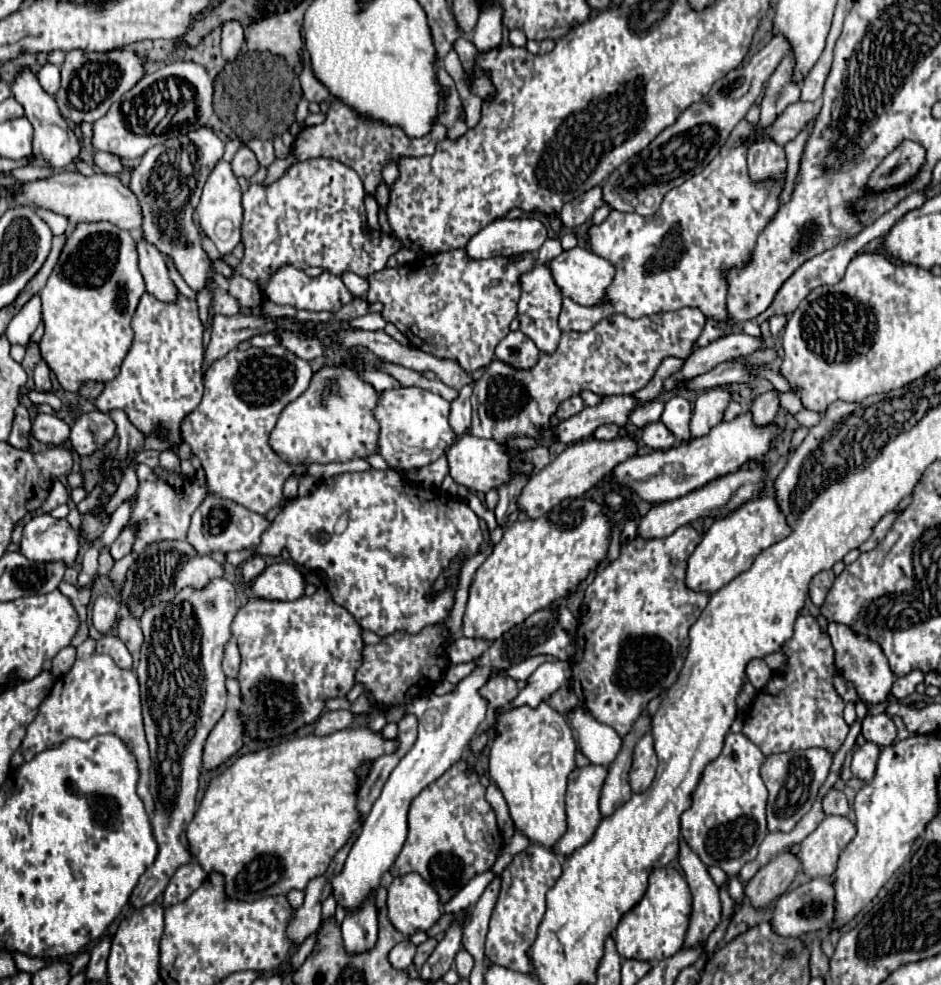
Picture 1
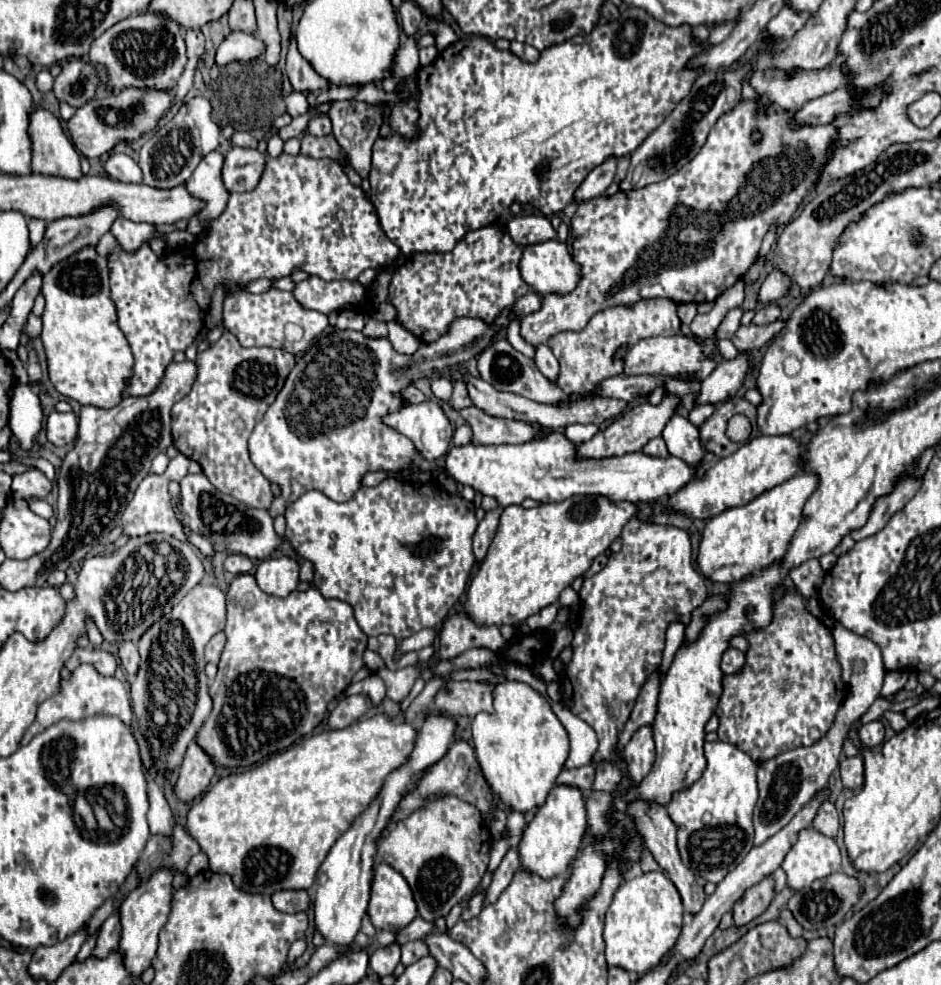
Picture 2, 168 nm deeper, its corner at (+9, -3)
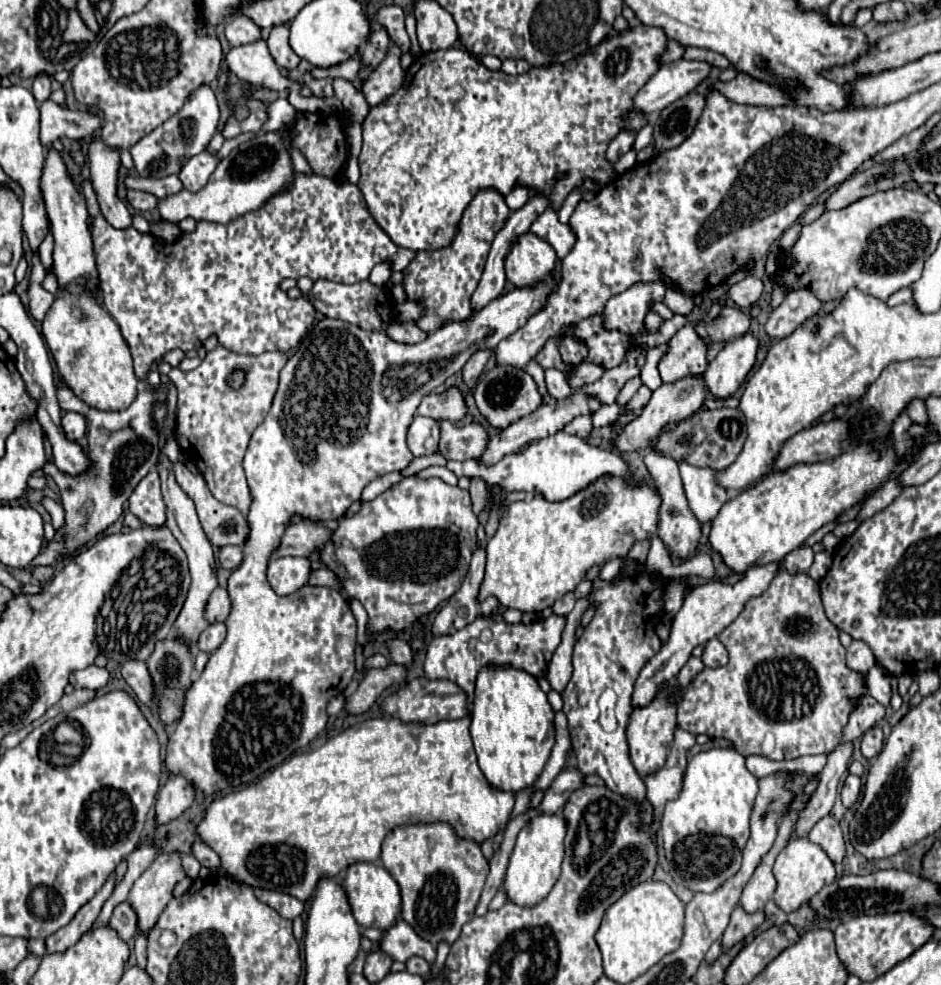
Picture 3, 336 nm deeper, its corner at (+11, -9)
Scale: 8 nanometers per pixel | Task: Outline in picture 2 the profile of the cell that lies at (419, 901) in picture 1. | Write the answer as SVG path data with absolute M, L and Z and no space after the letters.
M385 863L375 865L367 913L377 929L395 933L405 929L417 917L417 903L405 877Z

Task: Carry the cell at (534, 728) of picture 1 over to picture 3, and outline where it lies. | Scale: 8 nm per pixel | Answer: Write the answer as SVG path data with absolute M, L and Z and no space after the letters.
M485 665L479 671L471 711L471 737L479 767L493 787L519 793L535 783L555 745L553 715L547 695L527 671L499 665Z

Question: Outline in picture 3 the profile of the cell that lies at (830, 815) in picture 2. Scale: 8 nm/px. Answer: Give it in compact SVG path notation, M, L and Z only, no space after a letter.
M823 817L815 823L815 827L809 831L809 841L819 845L833 863L843 861L845 857L845 841L839 823L833 817Z

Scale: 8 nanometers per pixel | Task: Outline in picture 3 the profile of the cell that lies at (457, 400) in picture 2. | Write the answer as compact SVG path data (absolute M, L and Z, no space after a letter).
M479 349L475 355L471 355L471 359L465 363L463 367L463 381L469 389L475 389L475 383L479 379L479 375L483 373L489 357L491 357L491 349Z

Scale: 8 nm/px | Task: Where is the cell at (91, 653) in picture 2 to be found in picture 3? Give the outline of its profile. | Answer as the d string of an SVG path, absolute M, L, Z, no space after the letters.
M89 665L87 669L81 669L81 671L75 671L69 679L69 683L75 687L75 689L101 689L105 687L109 681L109 673L107 669L101 669L97 665Z

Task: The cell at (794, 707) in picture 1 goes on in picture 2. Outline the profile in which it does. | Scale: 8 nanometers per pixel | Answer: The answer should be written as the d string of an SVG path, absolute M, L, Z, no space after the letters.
M787 591L783 599L775 603L771 625L749 633L747 641L749 651L745 669L739 675L725 675L723 679L723 695L715 711L721 719L717 729L719 739L737 745L757 763L763 763L783 751L817 743L831 729L835 713L845 699L845 685L841 681L841 667L835 657L831 631L805 611L803 595Z

